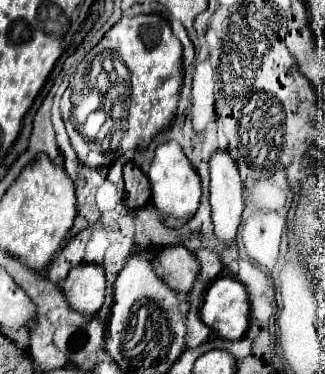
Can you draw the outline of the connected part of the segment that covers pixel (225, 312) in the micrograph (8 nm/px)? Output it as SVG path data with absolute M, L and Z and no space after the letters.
M230 276L212 282L204 296L202 320L226 340L244 338L250 322L250 302L244 284Z

